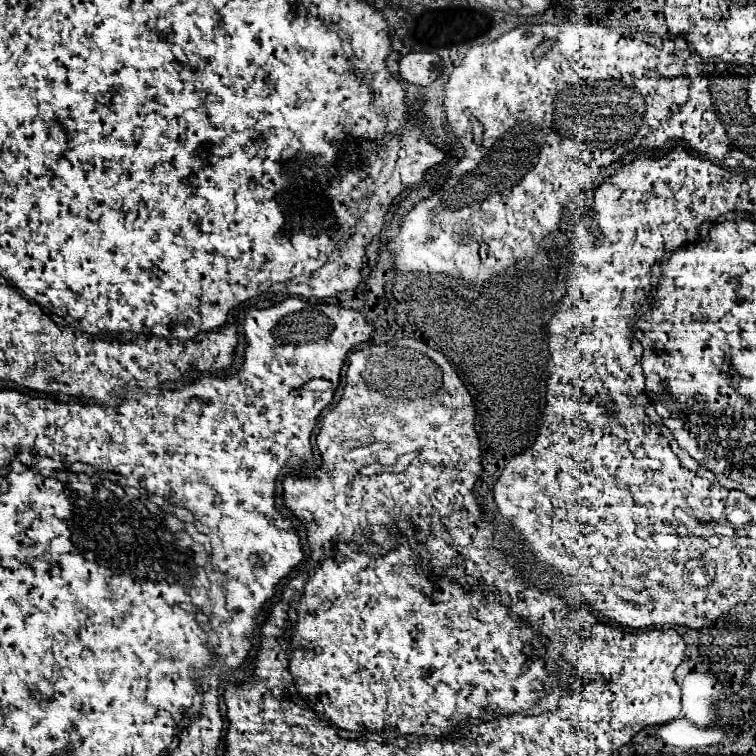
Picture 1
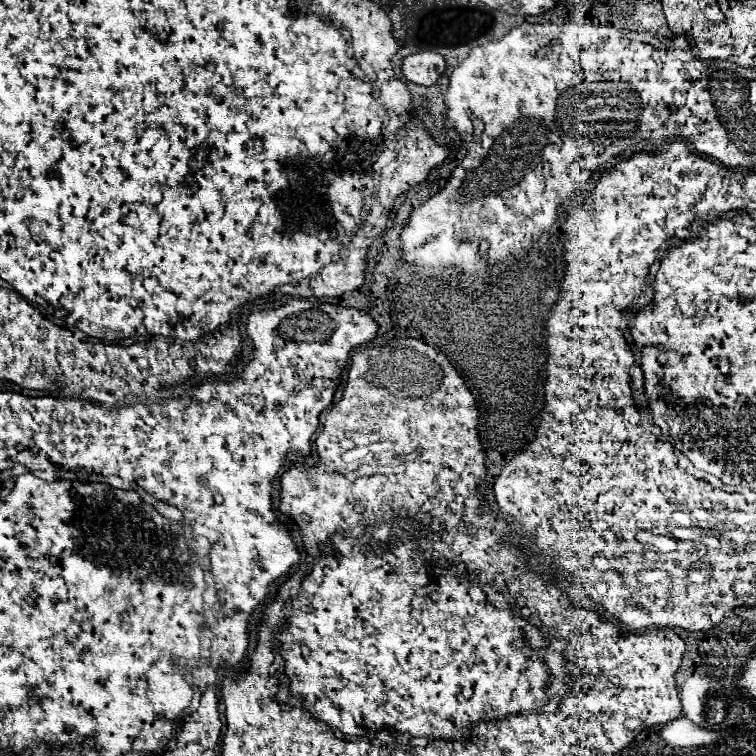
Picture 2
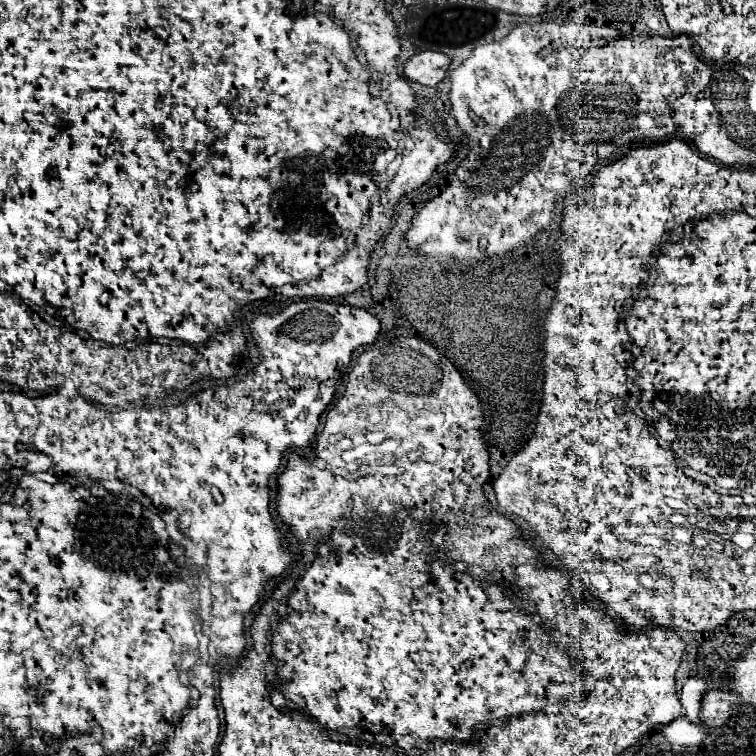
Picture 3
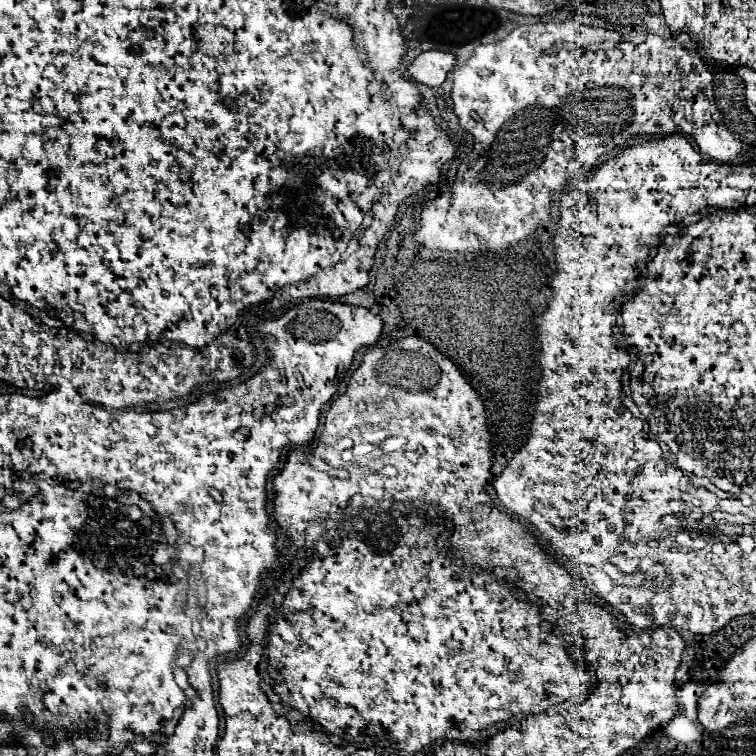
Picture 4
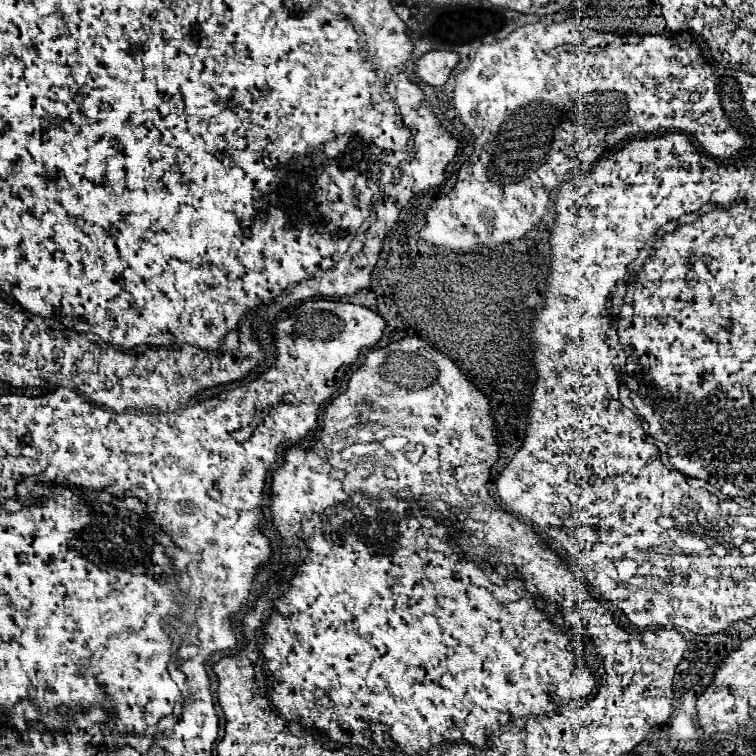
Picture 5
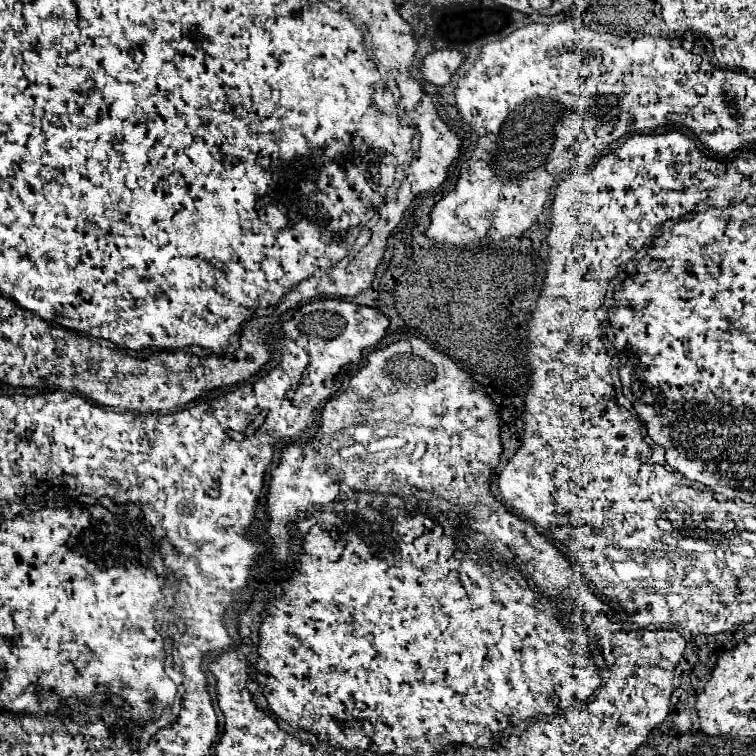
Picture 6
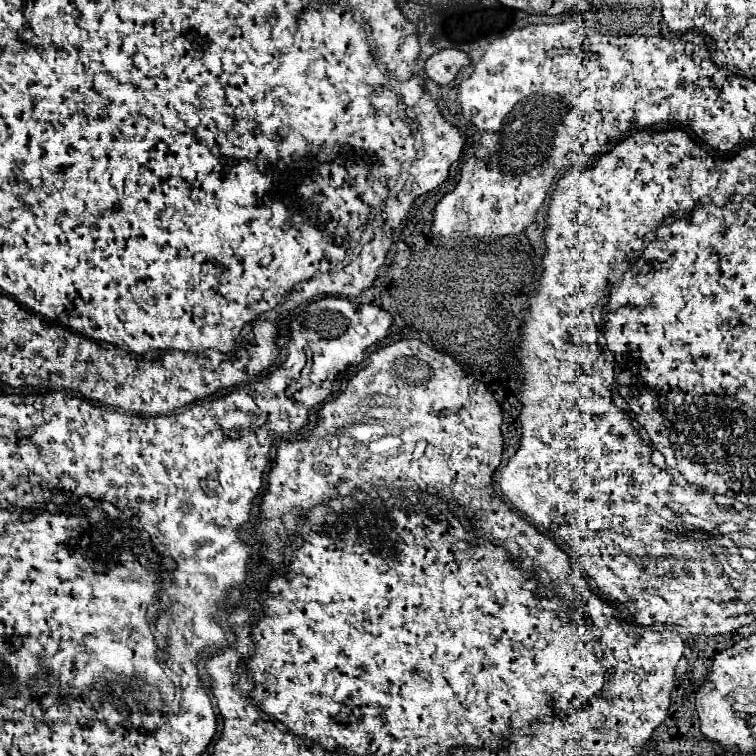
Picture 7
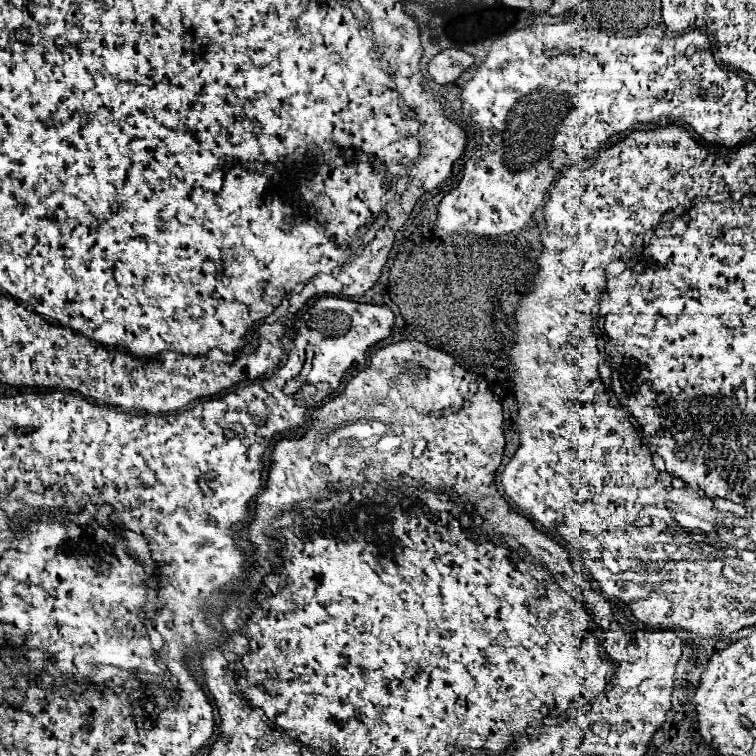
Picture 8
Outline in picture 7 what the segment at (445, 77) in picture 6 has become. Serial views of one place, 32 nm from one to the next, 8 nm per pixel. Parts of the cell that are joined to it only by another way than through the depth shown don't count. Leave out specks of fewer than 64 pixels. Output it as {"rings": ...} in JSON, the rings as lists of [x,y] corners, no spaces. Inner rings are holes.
{"rings":[[[442,50],[428,58],[426,72],[436,84],[448,84],[452,82],[458,72],[470,64],[470,56],[462,50]]]}

